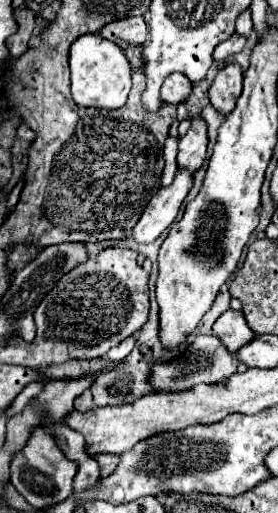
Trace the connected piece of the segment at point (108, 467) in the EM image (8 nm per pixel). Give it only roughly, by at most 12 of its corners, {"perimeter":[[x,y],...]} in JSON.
{"perimeter":[[97,455],[101,477],[111,475],[119,465],[117,455]]}

